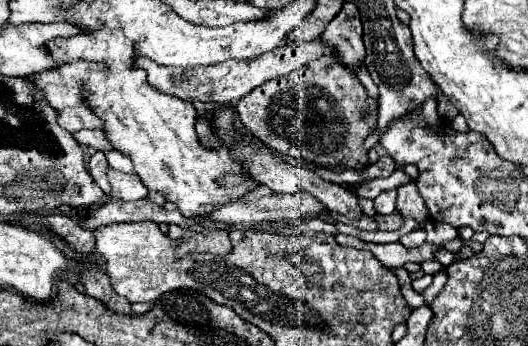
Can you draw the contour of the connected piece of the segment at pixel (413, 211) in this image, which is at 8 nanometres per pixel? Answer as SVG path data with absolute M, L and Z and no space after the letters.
M414 182L402 184L398 188L398 202L396 202L396 210L404 216L404 218L414 218L419 224L423 224L429 218L429 212L425 202L418 194L418 188Z

